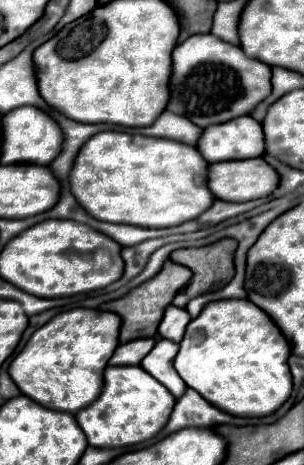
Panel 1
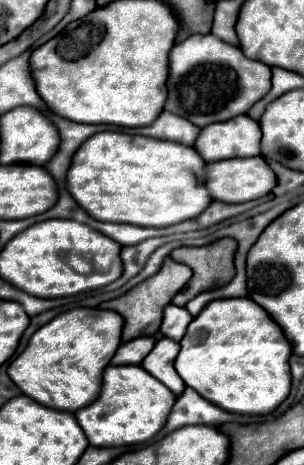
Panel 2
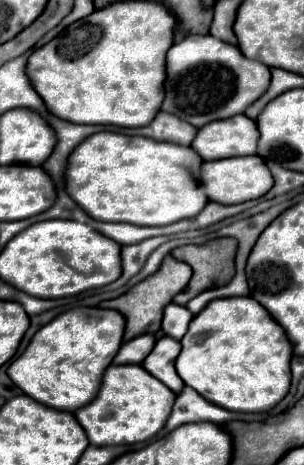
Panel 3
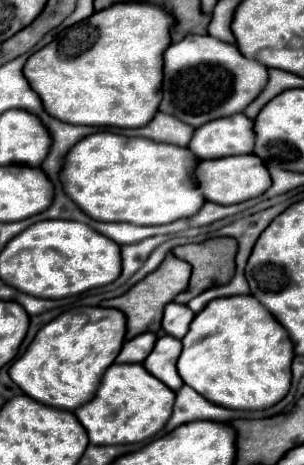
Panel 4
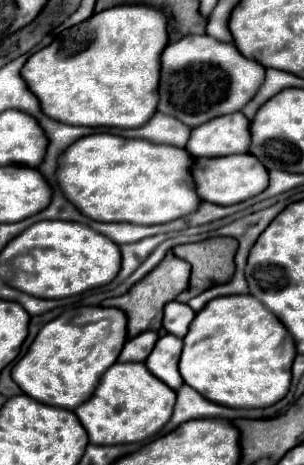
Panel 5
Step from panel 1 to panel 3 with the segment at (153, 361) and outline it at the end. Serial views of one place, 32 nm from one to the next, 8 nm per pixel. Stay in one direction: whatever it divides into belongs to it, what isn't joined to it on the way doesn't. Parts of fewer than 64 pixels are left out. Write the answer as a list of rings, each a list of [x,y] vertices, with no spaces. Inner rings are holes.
[[[162,336],[154,350],[146,356],[146,360],[142,362],[142,366],[160,382],[164,382],[174,394],[178,394],[184,388],[182,378],[178,376],[176,368],[174,368],[174,360],[180,354],[180,342],[172,340],[168,336]]]

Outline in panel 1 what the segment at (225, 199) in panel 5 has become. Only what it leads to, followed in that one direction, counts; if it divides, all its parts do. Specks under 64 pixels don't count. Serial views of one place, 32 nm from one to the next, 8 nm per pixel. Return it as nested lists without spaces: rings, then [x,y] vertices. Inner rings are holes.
[[[264,158],[210,164],[208,188],[218,200],[248,202],[270,196],[280,184],[278,172]]]

